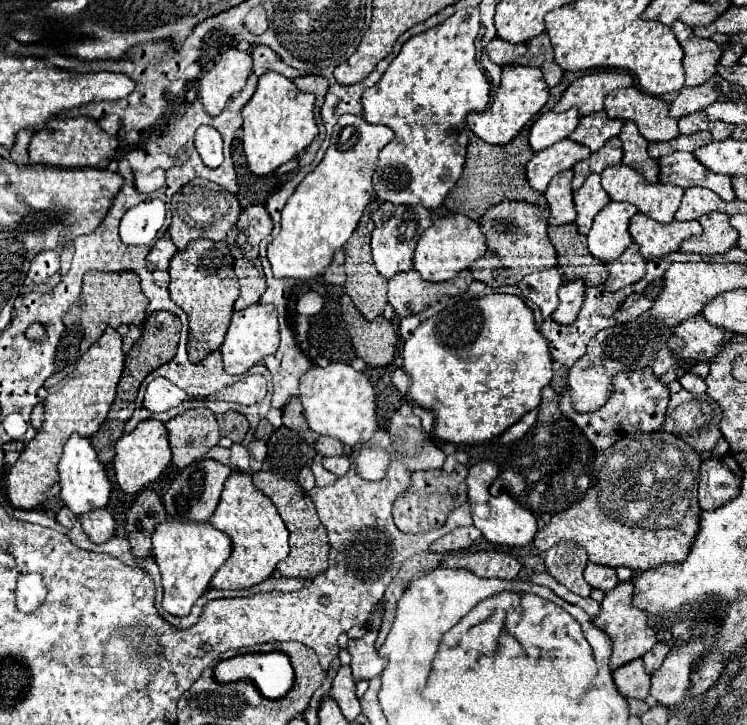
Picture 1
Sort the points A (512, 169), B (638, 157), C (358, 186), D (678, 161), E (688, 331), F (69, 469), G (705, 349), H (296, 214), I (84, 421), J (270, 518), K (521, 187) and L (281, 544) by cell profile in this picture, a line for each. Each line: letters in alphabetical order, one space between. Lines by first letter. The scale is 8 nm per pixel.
A K
B
C H
D
E G
F
I
J L

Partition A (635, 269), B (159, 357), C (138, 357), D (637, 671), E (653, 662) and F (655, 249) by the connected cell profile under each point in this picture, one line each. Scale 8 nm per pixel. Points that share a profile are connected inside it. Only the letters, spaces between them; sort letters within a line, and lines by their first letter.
A
B C
D
E
F

